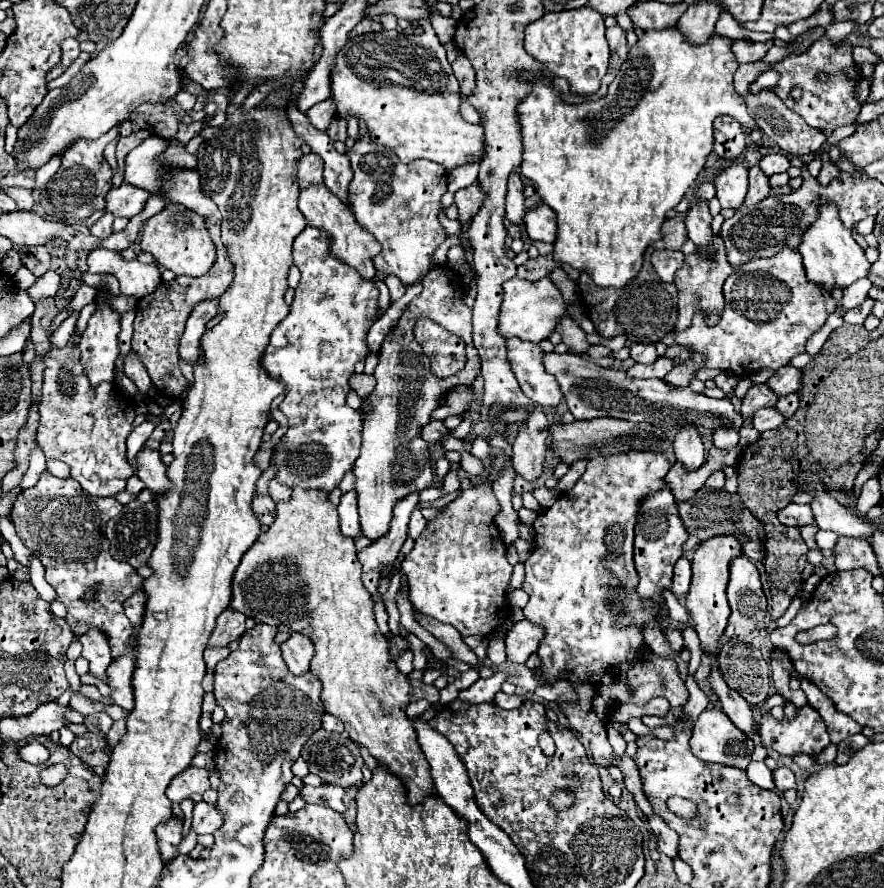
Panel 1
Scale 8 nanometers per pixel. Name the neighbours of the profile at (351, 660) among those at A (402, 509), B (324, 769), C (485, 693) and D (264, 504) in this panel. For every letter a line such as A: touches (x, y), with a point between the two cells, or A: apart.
A: touches (359, 562)
B: touches (351, 738)
C: apart
D: touches (275, 514)

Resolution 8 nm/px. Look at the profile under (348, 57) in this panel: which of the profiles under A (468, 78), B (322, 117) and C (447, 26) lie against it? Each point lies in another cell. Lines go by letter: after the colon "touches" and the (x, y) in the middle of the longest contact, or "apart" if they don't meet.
A: touches (456, 79)
B: touches (334, 106)
C: touches (437, 36)

